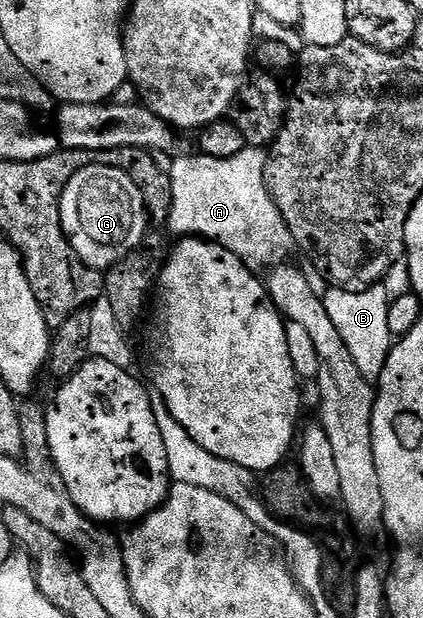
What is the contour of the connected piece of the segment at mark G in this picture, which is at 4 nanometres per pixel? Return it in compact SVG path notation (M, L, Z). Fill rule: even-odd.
M86 166L71 177L65 188L59 205L59 223L68 247L77 252L79 259L96 272L106 272L113 264L129 256L129 252L140 249L146 243L143 241L147 238L147 205L147 195L123 170L113 166Z

